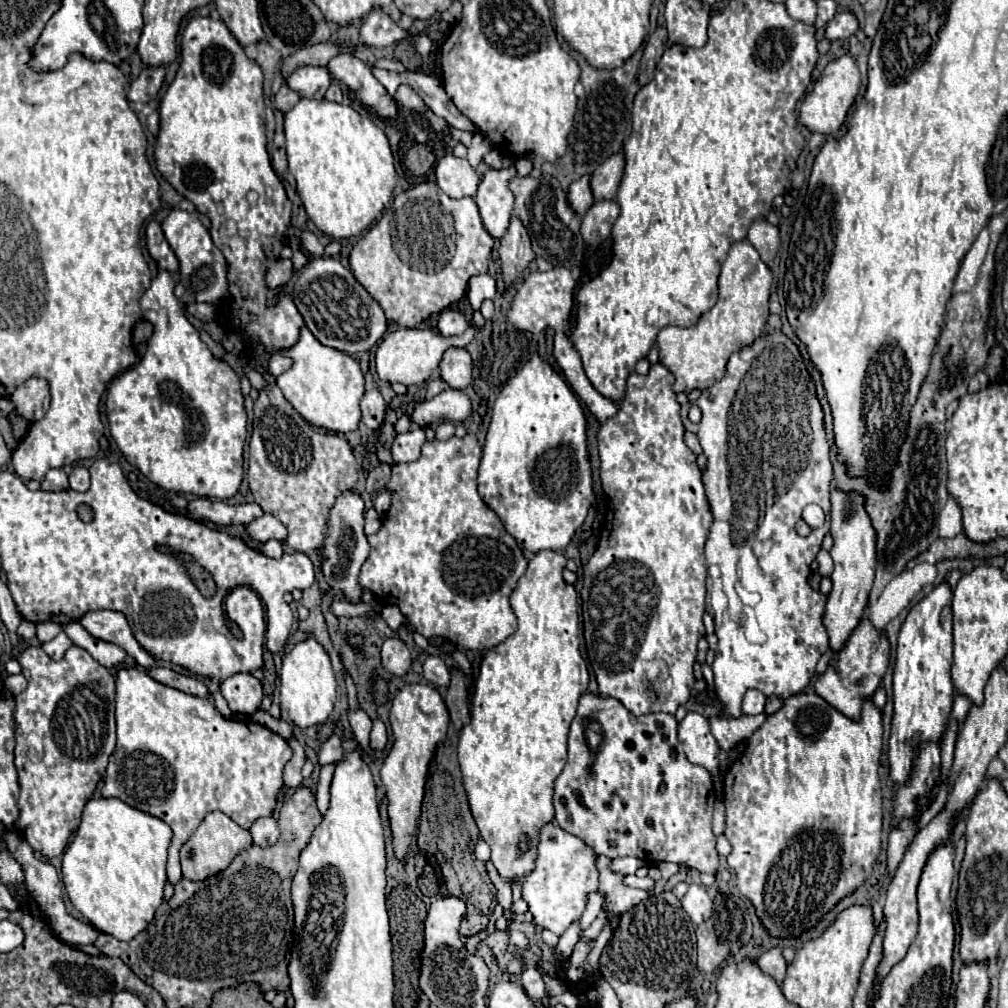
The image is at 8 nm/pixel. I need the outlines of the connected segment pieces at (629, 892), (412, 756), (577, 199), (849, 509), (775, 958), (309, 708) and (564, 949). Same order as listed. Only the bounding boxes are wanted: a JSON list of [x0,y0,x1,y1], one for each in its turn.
[[596,855,648,923],[382,683,449,859],[570,175,594,213],[824,491,876,651],[756,947,786,985],[280,637,336,729],[556,923,580,959]]

